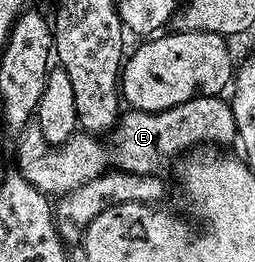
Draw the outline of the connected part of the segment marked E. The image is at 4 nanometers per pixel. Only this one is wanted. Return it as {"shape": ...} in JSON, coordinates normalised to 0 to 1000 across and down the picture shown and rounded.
{"shape":[[[875,366],[859,370],[765,370],[761,378],[745,378],[729,393],[698,393],[682,408],[667,408],[663,416],[639,416],[635,424],[620,424],[616,431],[576,431],[573,424],[557,424],[553,416],[522,416],[506,412],[498,424],[475,427],[459,466],[455,466],[455,489],[435,496],[431,519],[420,531],[427,538],[396,534],[388,519],[337,508],[325,500],[306,500],[294,508],[286,523],[271,531],[267,542],[259,542],[255,553],[227,553],[208,561],[196,546],[180,546],[180,531],[165,515],[165,500],[153,492],[153,485],[125,469],[114,473],[110,489],[90,496],[86,519],[94,523],[78,538],[78,630],[71,630],[75,656],[90,660],[94,676],[106,691],[129,706],[133,718],[157,725],[161,737],[176,744],[208,744],[204,737],[220,737],[216,744],[247,744],[267,737],[278,721],[302,721],[322,706],[322,698],[345,698],[353,683],[376,683],[392,672],[400,672],[404,660],[427,656],[435,645],[478,645],[494,660],[537,660],[541,668],[627,668],[639,664],[643,626],[655,622],[655,615],[675,615],[686,607],[690,595],[702,592],[702,584],[733,588],[741,576],[733,569],[753,569],[765,561],[765,553],[800,553],[784,561],[831,561],[816,553],[855,553],[839,561],[878,561],[863,553],[894,553],[929,534],[925,515],[925,473],[918,469],[918,424],[910,420],[906,397]]]}

